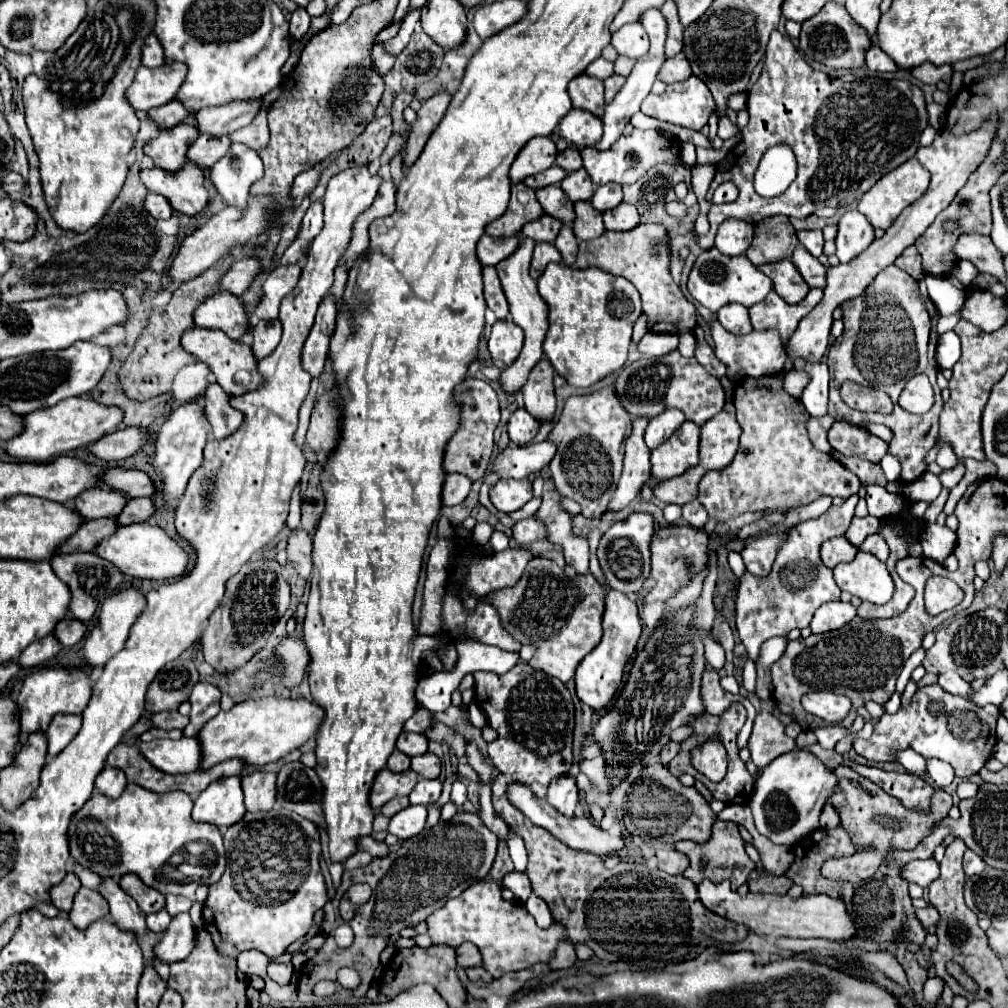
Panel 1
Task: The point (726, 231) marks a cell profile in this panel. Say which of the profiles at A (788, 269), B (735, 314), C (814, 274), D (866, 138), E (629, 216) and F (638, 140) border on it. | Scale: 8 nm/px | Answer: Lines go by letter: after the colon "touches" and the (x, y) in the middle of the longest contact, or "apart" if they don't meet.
A: apart
B: apart
C: apart
D: touches (727, 219)
E: apart
F: apart

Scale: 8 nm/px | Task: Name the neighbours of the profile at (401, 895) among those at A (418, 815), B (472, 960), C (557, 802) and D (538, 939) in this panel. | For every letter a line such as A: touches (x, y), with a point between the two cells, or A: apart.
A: touches (414, 836)
B: apart
C: apart
D: touches (454, 897)

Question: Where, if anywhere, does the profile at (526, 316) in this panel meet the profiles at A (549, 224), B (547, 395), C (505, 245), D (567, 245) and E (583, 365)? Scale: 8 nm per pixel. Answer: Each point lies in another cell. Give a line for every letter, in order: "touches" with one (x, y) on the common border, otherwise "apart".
A: touches (527, 237)
B: touches (530, 372)
C: touches (513, 253)
D: apart
E: touches (547, 317)

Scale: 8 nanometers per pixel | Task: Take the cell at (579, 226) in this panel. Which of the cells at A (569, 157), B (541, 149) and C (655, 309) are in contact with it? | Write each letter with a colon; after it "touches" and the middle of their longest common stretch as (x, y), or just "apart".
A: apart
B: apart
C: touches (592, 239)

